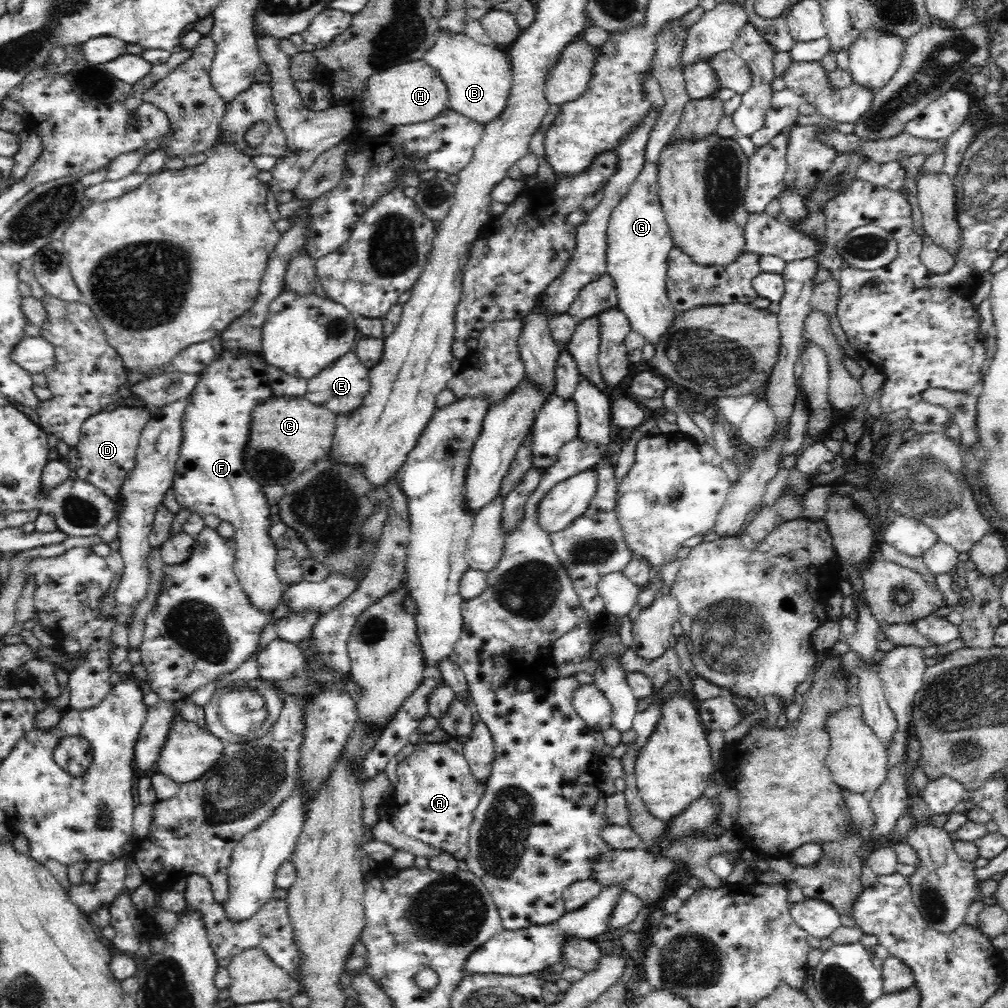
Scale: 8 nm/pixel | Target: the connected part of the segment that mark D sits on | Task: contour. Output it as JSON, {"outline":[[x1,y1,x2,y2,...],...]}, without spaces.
{"outline":[[148,405,144,407,119,406,108,412,88,417,81,426,78,440,78,458,75,471,78,479,88,482,109,497,116,498,136,464,140,432,152,418]]}

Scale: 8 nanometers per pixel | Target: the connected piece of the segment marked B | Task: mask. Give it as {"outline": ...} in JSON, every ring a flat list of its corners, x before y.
{"outline":[[436,30,435,35,434,46,424,53,422,59,436,69,446,83,450,91,448,108,484,125,498,118,506,108,513,80,511,63,506,54,497,47,478,43,462,32]]}

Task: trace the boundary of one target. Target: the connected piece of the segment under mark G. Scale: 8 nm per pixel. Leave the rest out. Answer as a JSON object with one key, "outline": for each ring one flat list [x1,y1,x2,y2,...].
{"outline":[[645,162,636,180,632,182,628,192,612,212,607,229,607,272,616,287,617,307,630,321,631,331,640,334,646,343,658,347,660,340,667,334,678,312,672,307,667,293,668,254,675,248,675,243,665,220,665,213,657,186,657,162]]}

